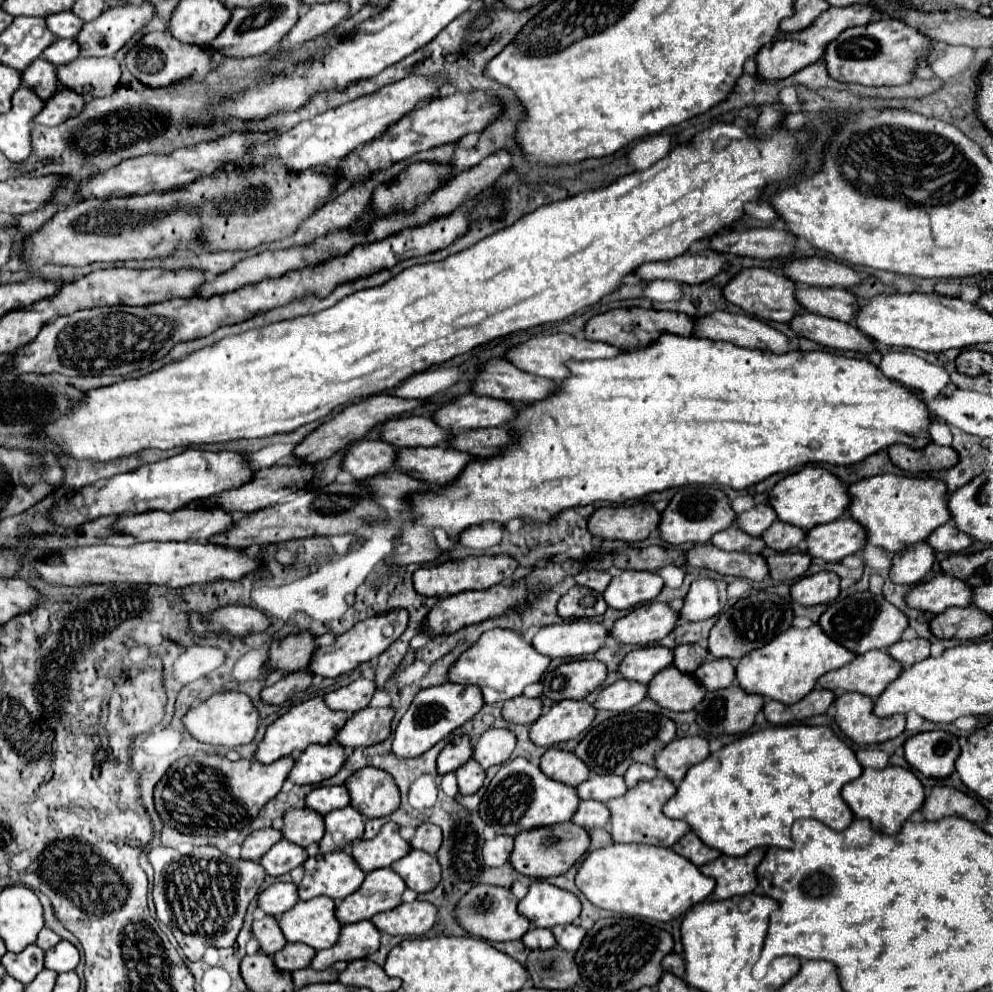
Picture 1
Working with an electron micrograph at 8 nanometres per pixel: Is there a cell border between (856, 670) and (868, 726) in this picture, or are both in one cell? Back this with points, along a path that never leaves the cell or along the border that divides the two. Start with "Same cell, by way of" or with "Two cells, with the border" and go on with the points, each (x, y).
Two cells, with the border (836, 693), (837, 691), (857, 692), (861, 695), (867, 695), (868, 698), (873, 698), (874, 700)

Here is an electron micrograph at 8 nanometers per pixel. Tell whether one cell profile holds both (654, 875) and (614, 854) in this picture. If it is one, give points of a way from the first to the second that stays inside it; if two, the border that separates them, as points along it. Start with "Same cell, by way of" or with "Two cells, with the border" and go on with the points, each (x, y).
Same cell, by way of (629, 872)

